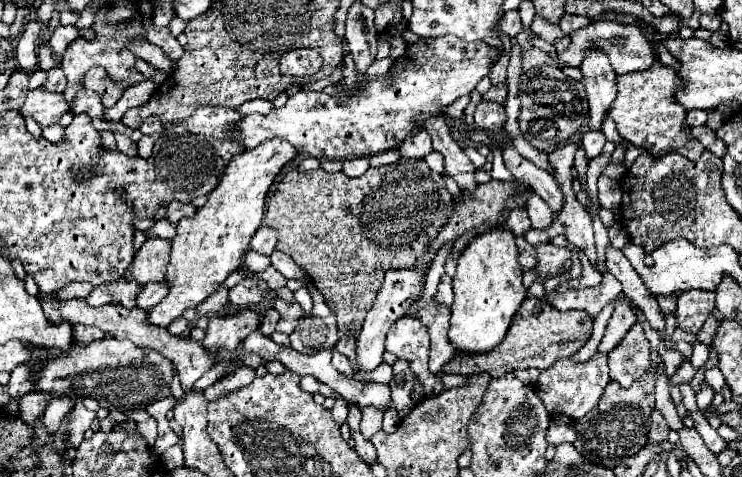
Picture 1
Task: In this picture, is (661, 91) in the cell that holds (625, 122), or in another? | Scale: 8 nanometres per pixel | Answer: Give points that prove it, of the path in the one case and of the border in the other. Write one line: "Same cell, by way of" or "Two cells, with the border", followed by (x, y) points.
Same cell, by way of (637, 114), (644, 109)

